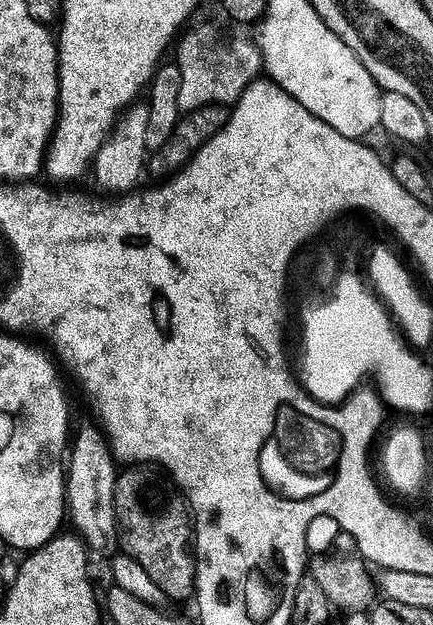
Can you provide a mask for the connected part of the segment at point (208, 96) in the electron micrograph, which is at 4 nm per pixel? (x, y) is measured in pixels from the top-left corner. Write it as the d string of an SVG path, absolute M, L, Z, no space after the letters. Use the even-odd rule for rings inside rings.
M199 26L190 30L177 42L177 65L181 72L180 111L191 114L206 106L234 107L240 96L264 73L262 52L254 41L226 38L215 26Z

